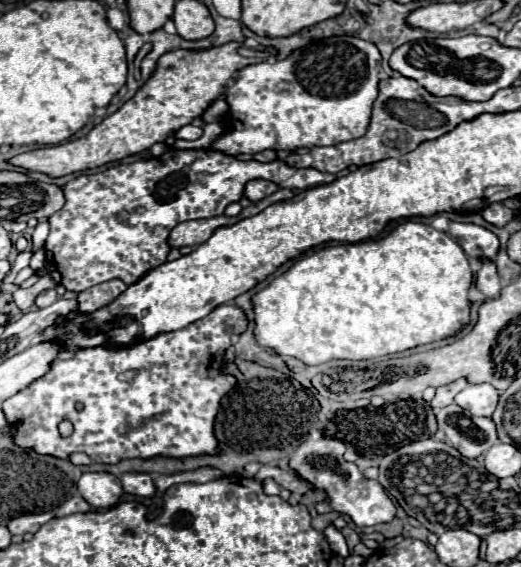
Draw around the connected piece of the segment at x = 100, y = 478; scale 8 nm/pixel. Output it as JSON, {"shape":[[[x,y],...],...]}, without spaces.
{"shape":[[[83,473],[77,489],[81,497],[95,509],[109,509],[117,505],[123,495],[119,477],[111,473]]]}

